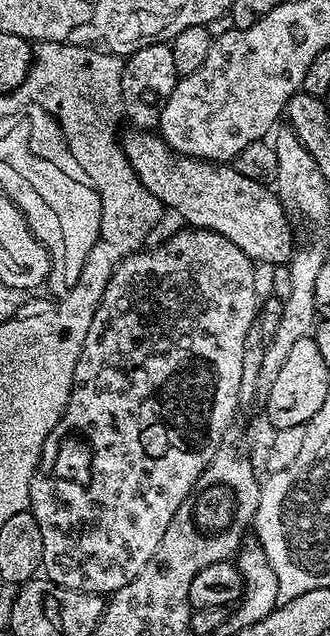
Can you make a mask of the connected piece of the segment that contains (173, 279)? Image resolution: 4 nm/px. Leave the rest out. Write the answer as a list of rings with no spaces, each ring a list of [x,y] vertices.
[[[181,227],[174,237],[167,238],[162,245],[149,248],[130,253],[119,262],[103,291],[99,307],[93,310],[83,351],[79,351],[79,363],[75,363],[69,402],[59,423],[55,425],[51,435],[47,435],[47,443],[43,445],[37,470],[31,479],[29,509],[43,534],[41,564],[43,573],[46,573],[44,576],[54,585],[61,585],[64,589],[78,589],[80,593],[112,595],[119,592],[137,578],[143,567],[147,567],[147,563],[163,543],[163,535],[167,535],[167,527],[171,527],[175,511],[179,511],[183,499],[187,499],[197,488],[199,475],[203,475],[203,471],[213,462],[217,448],[225,438],[225,432],[234,424],[233,416],[241,401],[239,379],[243,379],[243,347],[259,317],[258,266],[242,249],[235,247],[231,239],[210,229]]]

